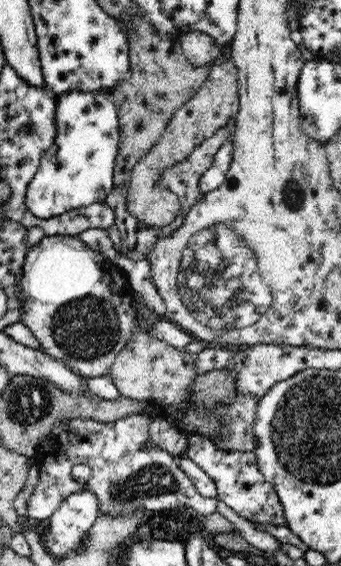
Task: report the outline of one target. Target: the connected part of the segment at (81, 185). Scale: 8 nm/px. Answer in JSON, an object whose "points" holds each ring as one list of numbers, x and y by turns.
{"points":[[73,90,73,92,59,94,56,98,57,136,51,148,40,160,40,166,28,182,27,192,25,192,25,205,37,219,59,218,64,213,81,211,91,204,106,203,108,194,115,188,113,174,115,157,119,152,119,121,111,97,105,94,105,91,78,92,78,90]]}

